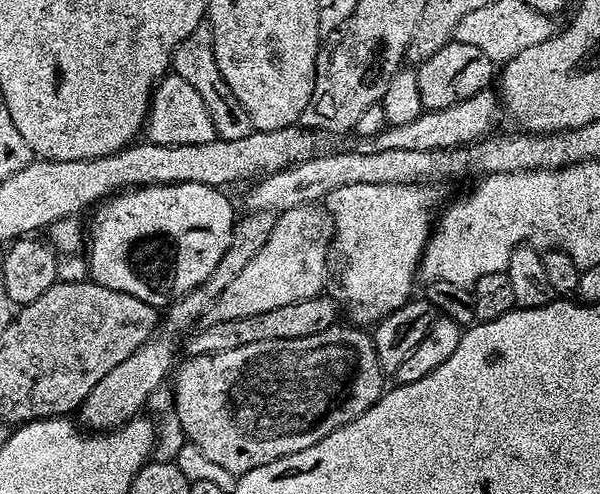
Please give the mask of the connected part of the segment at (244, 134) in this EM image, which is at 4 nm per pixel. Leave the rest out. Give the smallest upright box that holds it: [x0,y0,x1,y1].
[172,23,256,140]

